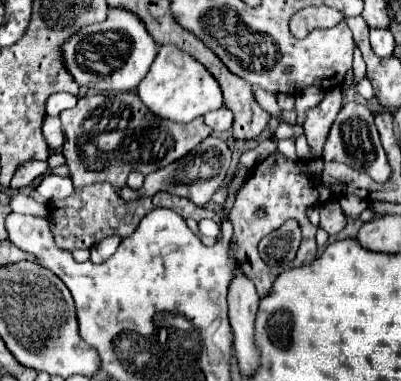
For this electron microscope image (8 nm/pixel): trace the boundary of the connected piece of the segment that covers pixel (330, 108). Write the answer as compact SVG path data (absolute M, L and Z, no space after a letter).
M331 88L325 92L323 102L307 112L307 120L305 120L303 128L305 128L305 136L307 136L307 142L309 142L311 152L313 152L311 158L321 158L323 144L327 140L331 124L335 122L335 116L339 114L341 106L343 106L341 90Z

